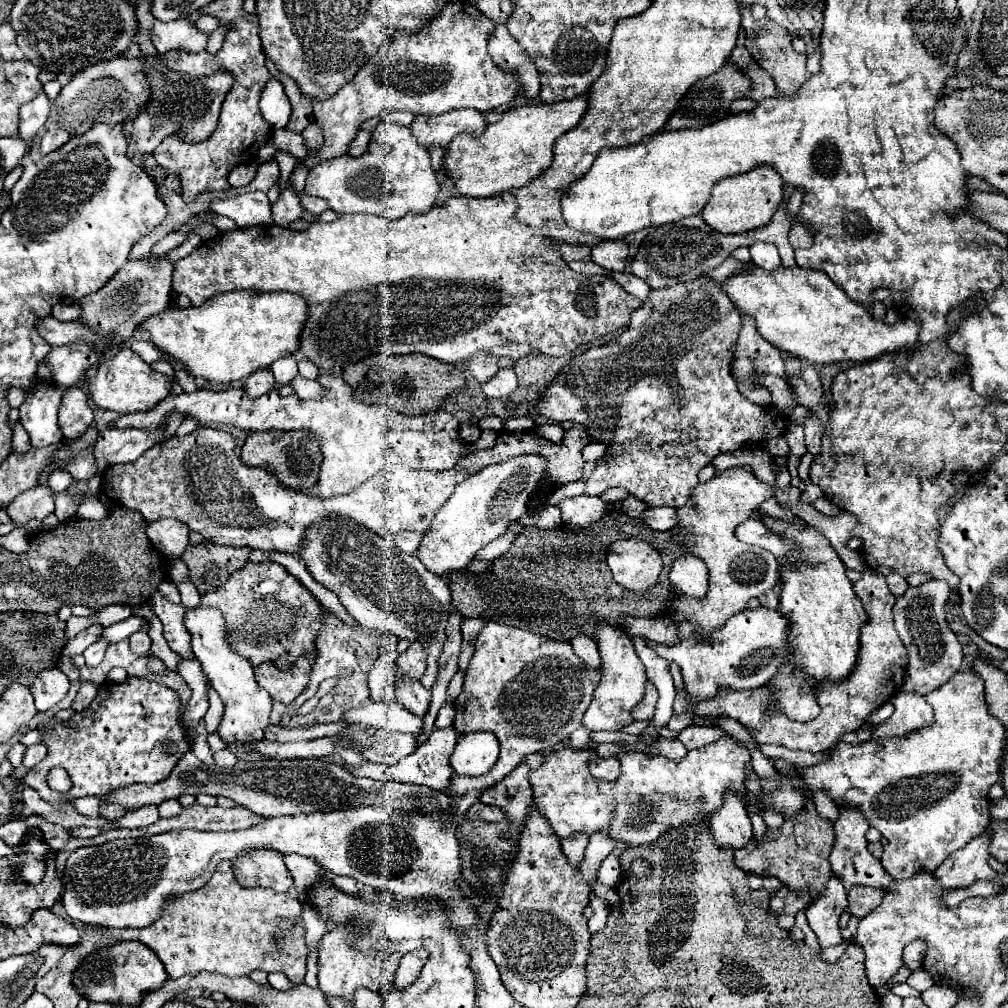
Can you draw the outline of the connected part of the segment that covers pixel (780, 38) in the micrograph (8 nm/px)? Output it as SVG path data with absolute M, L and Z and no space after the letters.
M748 6L742 8L742 26L746 30L744 46L752 52L754 60L774 78L774 82L782 94L796 94L800 90L800 86L810 78L810 74L806 70L806 54L798 54L792 48L790 32L768 18L754 20Z

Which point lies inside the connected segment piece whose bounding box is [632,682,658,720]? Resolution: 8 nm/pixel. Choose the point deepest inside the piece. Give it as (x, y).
(644, 710)

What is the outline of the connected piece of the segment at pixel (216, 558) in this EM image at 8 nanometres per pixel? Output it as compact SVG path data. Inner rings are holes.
M202 542L198 546L188 546L180 560L190 570L190 580L200 594L212 592L228 582L228 578L244 568L248 562L248 548L218 546L212 542Z

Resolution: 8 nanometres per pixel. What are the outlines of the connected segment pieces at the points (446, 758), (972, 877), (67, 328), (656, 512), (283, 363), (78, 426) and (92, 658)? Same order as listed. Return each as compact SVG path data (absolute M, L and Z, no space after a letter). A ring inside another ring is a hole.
M454 728L434 730L432 736L428 736L428 740L420 744L414 754L400 760L396 766L380 766L376 762L366 762L360 768L352 768L352 766L346 766L346 768L350 768L356 776L368 776L374 780L398 780L398 782L410 782L410 784L424 784L434 790L448 790L452 788L452 776L454 776L452 766L450 766L450 756L458 738L460 734Z
M990 830L976 836L964 848L956 850L944 864L940 864L940 868L934 870L944 890L964 888L984 878L1000 878L1000 874L988 864L990 836Z
M46 316L36 324L40 338L48 342L48 346L62 346L62 344L72 344L76 340L86 340L92 344L102 344L104 340L94 336L88 328L84 328L80 322L58 322L52 316Z
M648 508L642 516L642 522L646 522L650 528L656 526L656 530L670 530L678 524L678 516L674 508Z
M286 356L286 358L276 360L276 362L270 366L270 370L274 372L276 382L278 382L280 386L290 384L290 382L298 376L298 366L296 366L296 358L294 358L294 356Z
M66 388L64 390L60 412L58 412L58 424L62 428L62 434L72 440L78 438L82 432L86 432L86 428L92 424L92 408L88 406L88 394L84 392L84 388Z
M100 640L100 642L94 642L92 646L88 646L84 650L84 658L86 658L86 666L98 666L104 658L104 652L106 652L106 644Z

